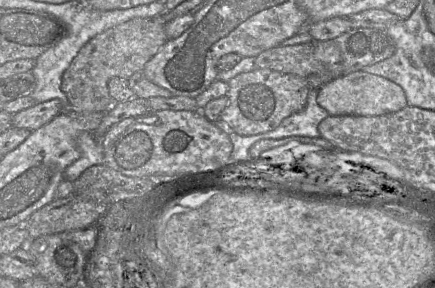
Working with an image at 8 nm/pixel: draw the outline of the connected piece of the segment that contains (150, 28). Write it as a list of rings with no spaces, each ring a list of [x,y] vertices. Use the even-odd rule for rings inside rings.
[[[162,16],[134,18],[98,34],[88,41],[72,60],[62,75],[61,91],[66,95],[68,108],[75,113],[106,113],[114,104],[108,91],[108,81],[113,77],[128,80],[134,73],[143,71],[147,62],[167,42],[166,22]]]

